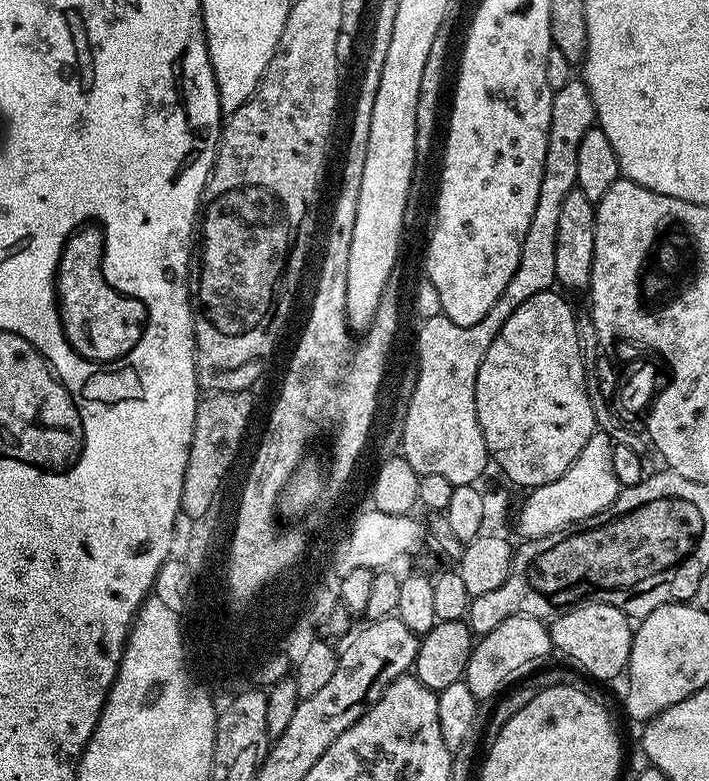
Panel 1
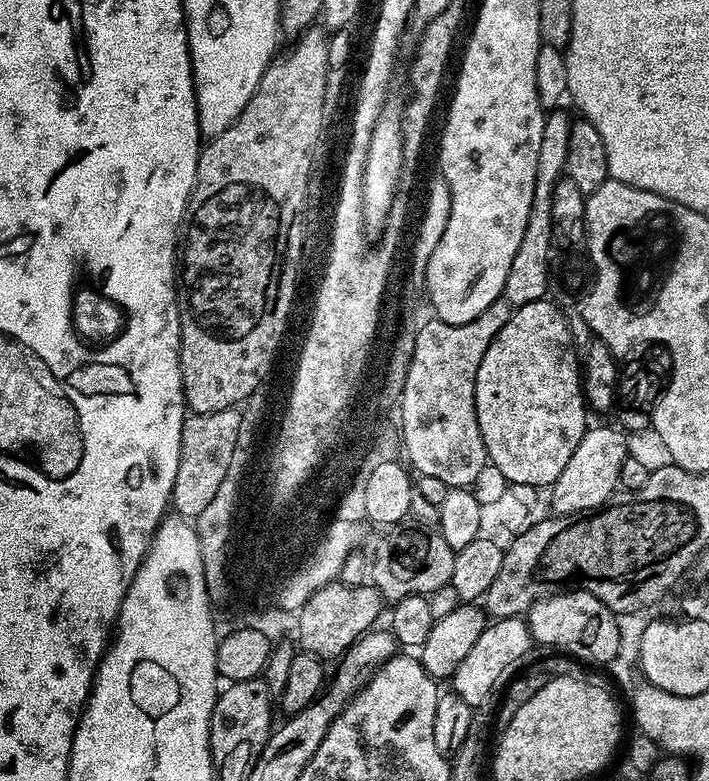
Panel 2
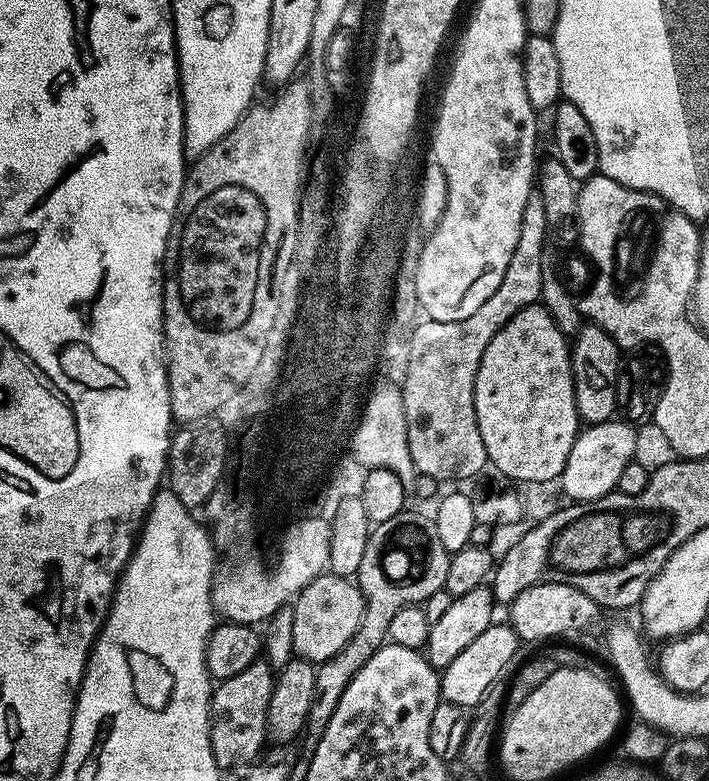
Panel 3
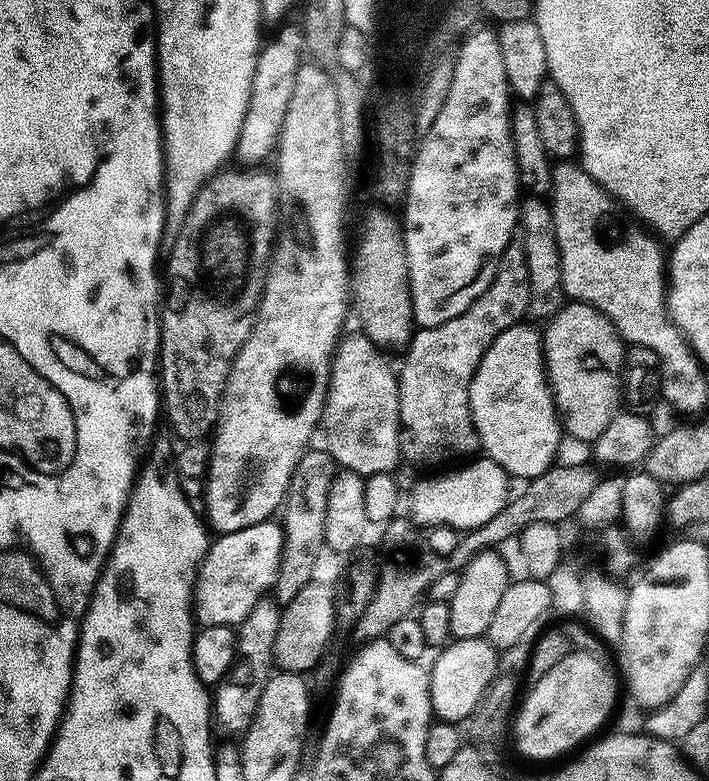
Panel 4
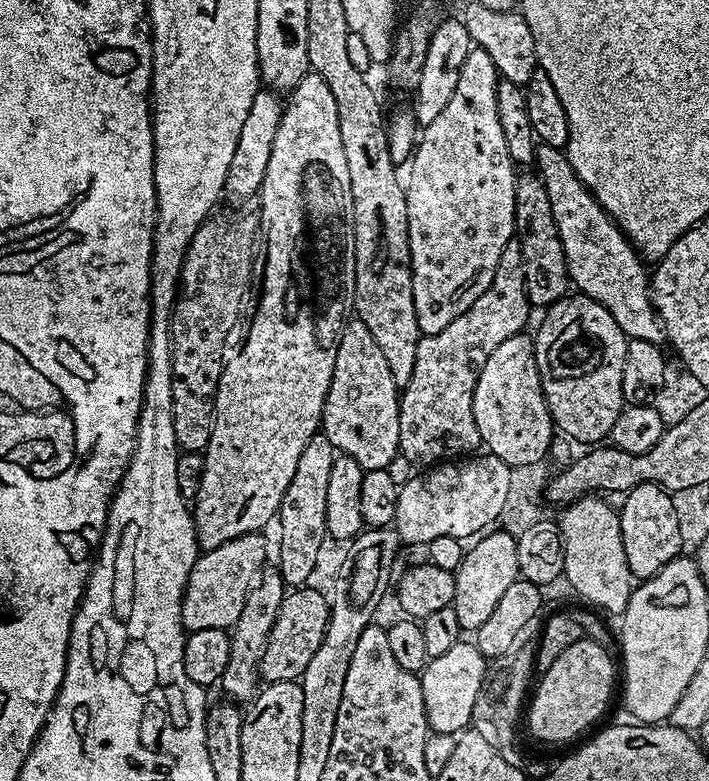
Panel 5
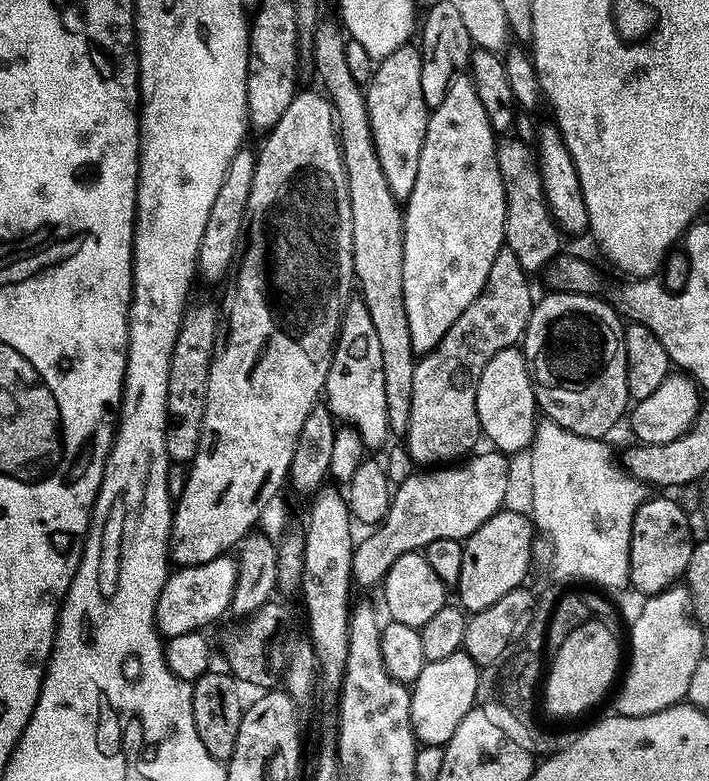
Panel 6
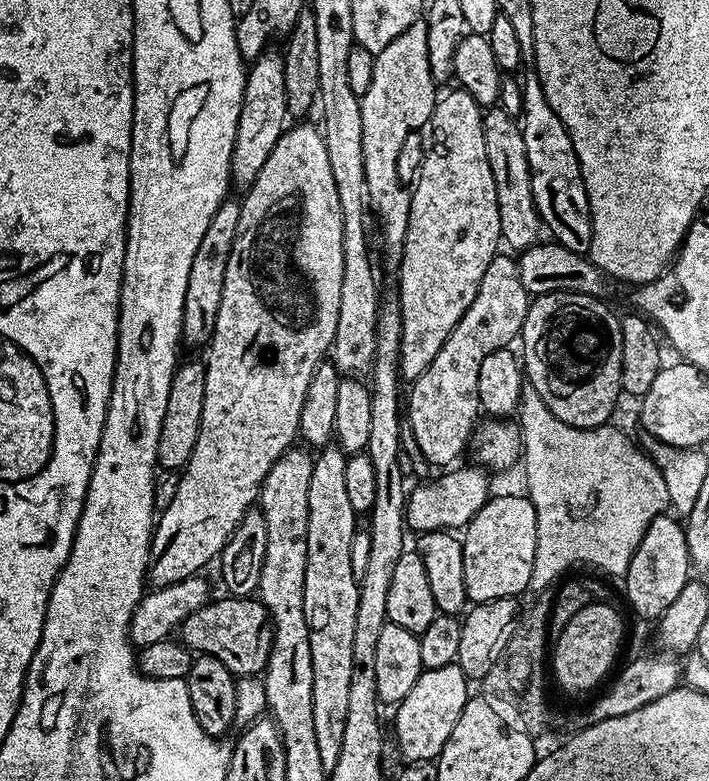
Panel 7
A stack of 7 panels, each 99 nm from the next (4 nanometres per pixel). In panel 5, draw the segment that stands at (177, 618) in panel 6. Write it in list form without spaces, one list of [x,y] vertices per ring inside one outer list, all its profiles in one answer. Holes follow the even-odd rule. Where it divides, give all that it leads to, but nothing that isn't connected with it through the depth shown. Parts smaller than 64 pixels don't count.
[[[260,534],[239,536],[197,555],[180,602],[180,623],[188,632],[215,628],[228,630],[238,622],[238,614],[242,614],[246,594],[265,567],[262,537]]]

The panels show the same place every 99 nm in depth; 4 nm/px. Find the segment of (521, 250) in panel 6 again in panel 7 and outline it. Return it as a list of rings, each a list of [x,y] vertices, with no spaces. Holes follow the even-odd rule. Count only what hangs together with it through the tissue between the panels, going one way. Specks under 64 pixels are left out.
[[[499,106],[483,113],[482,138],[486,138],[486,158],[490,158],[490,174],[494,174],[494,190],[498,190],[498,222],[505,245],[523,250],[532,248],[541,239],[542,221],[532,193],[530,160],[526,158],[524,132],[517,117],[508,116]]]

